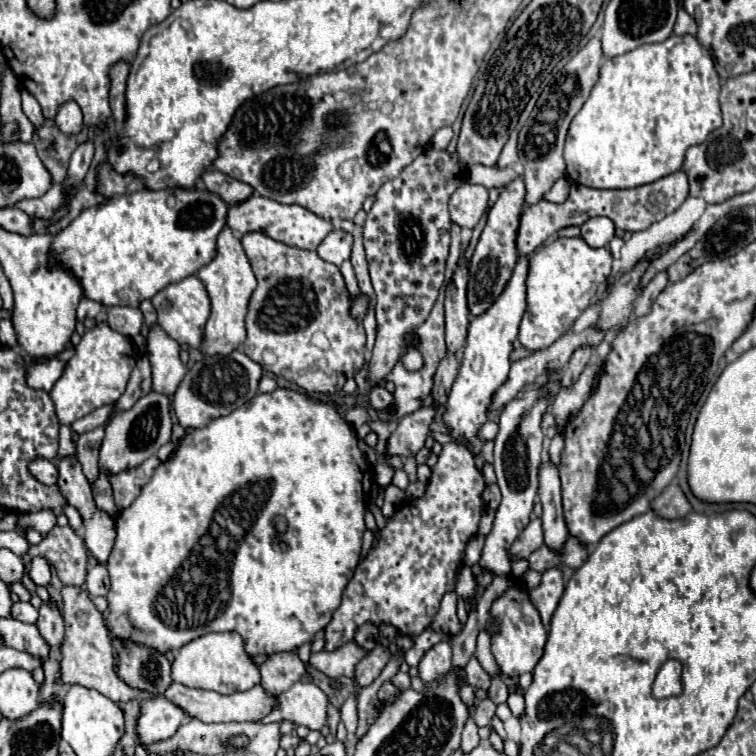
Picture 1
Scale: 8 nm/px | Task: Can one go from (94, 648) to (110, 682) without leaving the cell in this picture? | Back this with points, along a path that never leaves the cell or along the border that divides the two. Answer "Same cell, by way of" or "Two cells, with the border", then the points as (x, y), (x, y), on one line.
Same cell, by way of (98, 666)

